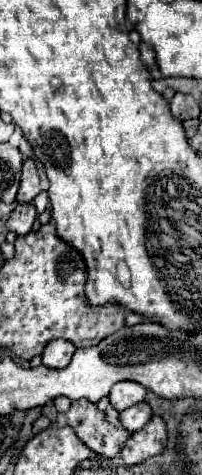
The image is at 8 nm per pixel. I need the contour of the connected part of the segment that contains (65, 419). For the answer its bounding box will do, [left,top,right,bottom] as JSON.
[56,397,132,459]

